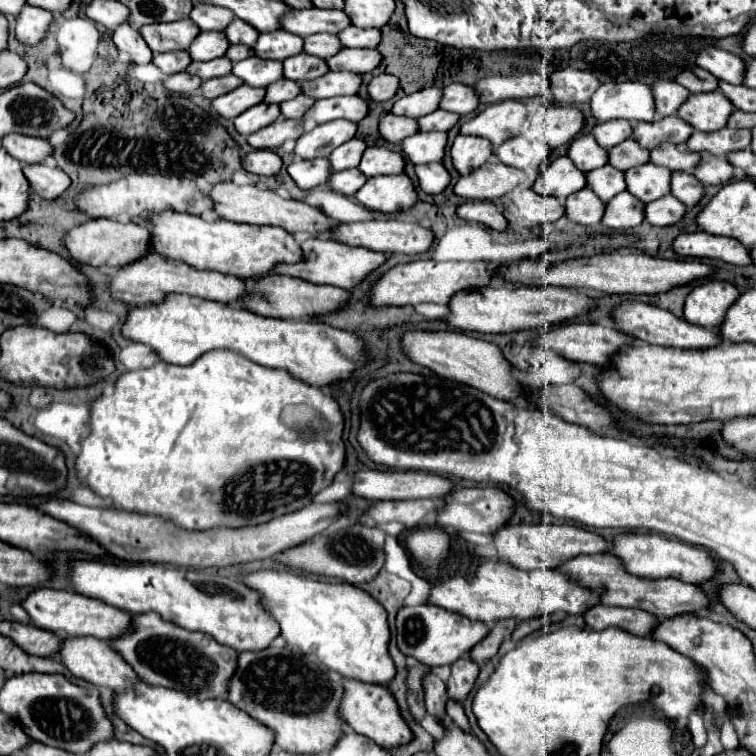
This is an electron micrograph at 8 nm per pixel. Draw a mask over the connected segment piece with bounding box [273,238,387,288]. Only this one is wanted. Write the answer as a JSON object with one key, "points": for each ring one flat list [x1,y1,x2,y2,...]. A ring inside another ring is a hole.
{"points":[[309,238,301,244,301,250,303,250,303,258,299,262,293,262,293,264,281,262,273,268,273,272,303,278,313,284,331,284,331,286,339,286,339,288,353,288,371,270,375,270,379,264,383,264,387,260,387,254,383,254,383,252,373,252,367,248,353,248,353,246,347,246,347,244,341,244,335,240,327,240,327,238]]}

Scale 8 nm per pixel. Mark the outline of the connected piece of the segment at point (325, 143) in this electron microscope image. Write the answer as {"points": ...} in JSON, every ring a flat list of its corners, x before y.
{"points":[[327,122,319,124,311,132,305,132,295,146,295,156,303,160,313,160,313,158,327,158,333,148,345,144,351,140,357,132,357,124,353,122]]}

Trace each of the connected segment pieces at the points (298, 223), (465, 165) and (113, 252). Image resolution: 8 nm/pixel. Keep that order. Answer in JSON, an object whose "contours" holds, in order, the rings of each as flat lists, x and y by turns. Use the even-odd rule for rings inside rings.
{"contours":[[[219,182,205,192,213,200,213,210,219,218,243,224,259,224,259,226,281,226,289,234,293,232,309,232,309,234,327,234,331,226,337,222,327,218,317,208,299,202,299,200,285,200,277,196,273,190,261,190,257,186,237,186,235,182]],[[459,134,451,146,451,160,459,174,469,174,471,170,483,166,493,156,491,142,477,136]],[[97,218,83,222,75,228,71,228,63,238,63,246,69,252,69,258,77,264,89,264,93,268,105,270,105,268,115,268,123,266,123,262,129,262,131,258,141,258,143,254,149,252,147,248,149,240,149,230,145,226,139,226,135,222,117,222,111,218]]]}

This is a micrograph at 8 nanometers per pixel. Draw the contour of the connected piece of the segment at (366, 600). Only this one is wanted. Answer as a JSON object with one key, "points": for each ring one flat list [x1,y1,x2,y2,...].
{"points":[[257,570,239,574,237,580,259,594,259,604,273,616,273,620,279,622,281,636,287,640,287,644,299,648,303,654,315,654,325,666,337,670,345,678,357,678,361,682,371,684,387,684,389,680,393,680,395,664,387,652,389,646,387,612,365,590,345,582,307,580,305,576,295,574,291,570]]}

